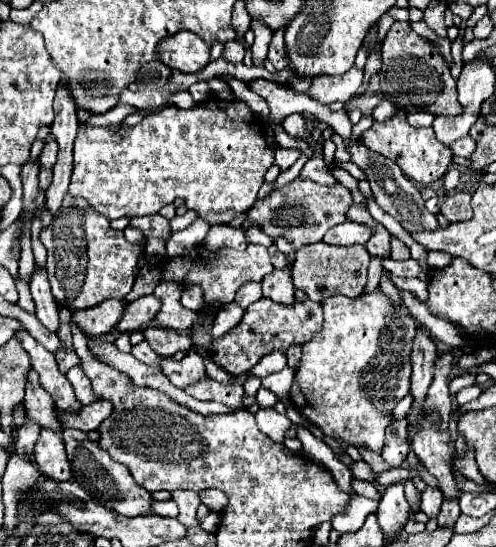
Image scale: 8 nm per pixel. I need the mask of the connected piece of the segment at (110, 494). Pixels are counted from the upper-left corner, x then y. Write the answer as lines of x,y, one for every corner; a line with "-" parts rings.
64,429
62,435
64,435
64,443
66,443
66,453
68,453
68,459
72,465
74,481
78,481
98,503
102,503
108,509
114,509
116,513
120,513
124,517
136,517
140,513
150,513
150,505
154,501
152,501
150,493
144,491
144,487
140,487
134,481
128,467
110,459
108,451
104,451
98,443
90,441
84,431

